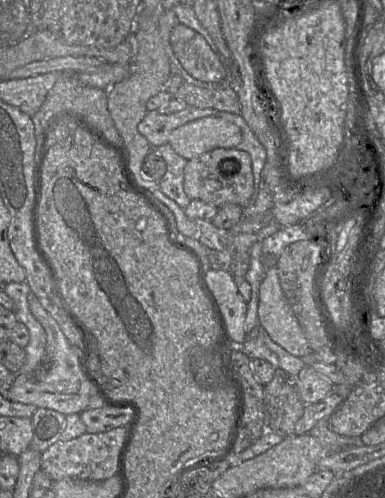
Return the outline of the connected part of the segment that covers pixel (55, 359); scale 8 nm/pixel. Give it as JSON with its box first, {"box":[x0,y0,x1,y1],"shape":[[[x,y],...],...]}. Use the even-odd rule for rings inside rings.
{"box":[8,291,104,414],"shape":[[[30,291],[28,305],[32,315],[42,325],[46,334],[43,361],[32,372],[14,377],[8,392],[8,400],[15,403],[34,405],[63,414],[82,414],[88,410],[104,407],[102,399],[93,385],[85,378],[79,366],[79,356],[64,336],[58,323],[42,307],[37,297]]]}

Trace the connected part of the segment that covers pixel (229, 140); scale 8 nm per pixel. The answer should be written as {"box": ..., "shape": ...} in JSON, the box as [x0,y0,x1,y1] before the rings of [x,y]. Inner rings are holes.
{"box":[168,116,242,160],"shape":[[[207,116],[175,128],[168,144],[181,157],[191,160],[216,148],[236,148],[242,141],[240,128],[222,118]]]}

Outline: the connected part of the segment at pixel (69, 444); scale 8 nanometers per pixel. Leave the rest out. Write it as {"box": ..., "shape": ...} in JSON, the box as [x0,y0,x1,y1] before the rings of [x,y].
{"box":[41,427,126,482],"shape":[[[123,427],[104,433],[85,433],[77,438],[64,441],[58,440],[41,454],[41,470],[53,482],[65,478],[103,481],[116,474],[118,455],[126,440]]]}

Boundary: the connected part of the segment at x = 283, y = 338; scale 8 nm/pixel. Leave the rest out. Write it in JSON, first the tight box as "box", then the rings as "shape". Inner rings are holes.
{"box":[257,266,312,357],"shape":[[[276,266],[266,270],[260,284],[257,313],[259,325],[290,354],[304,357],[312,352],[302,326],[282,290]]]}

